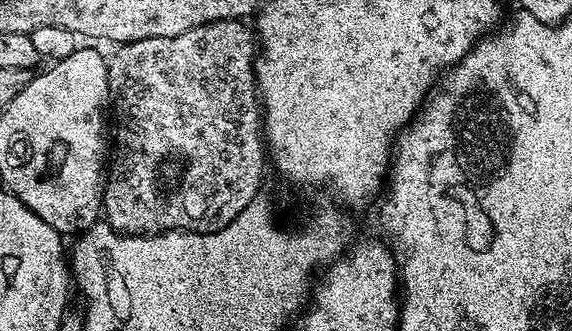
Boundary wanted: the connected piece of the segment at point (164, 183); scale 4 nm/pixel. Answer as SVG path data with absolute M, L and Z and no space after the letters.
M221 20L212 24L198 26L188 30L184 34L176 34L176 38L140 38L133 40L130 44L115 47L114 57L108 60L108 82L110 83L110 95L112 100L112 120L118 123L118 129L112 132L112 159L108 164L108 179L104 184L104 220L115 232L124 236L161 236L164 232L219 232L224 226L231 222L250 205L253 200L259 199L262 188L262 167L267 167L268 153L264 143L264 129L262 127L262 110L258 99L258 83L254 81L254 62L256 59L256 36L251 25L241 20Z

